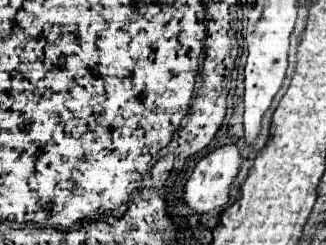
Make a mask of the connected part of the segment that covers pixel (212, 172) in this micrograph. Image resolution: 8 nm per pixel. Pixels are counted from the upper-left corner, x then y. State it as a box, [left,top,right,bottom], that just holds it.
[184,143,242,213]

